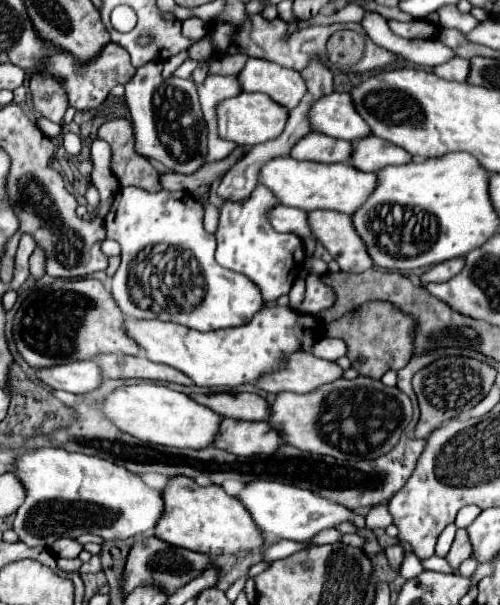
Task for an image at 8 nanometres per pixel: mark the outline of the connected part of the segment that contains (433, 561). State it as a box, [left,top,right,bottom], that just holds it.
[421,555,455,573]

